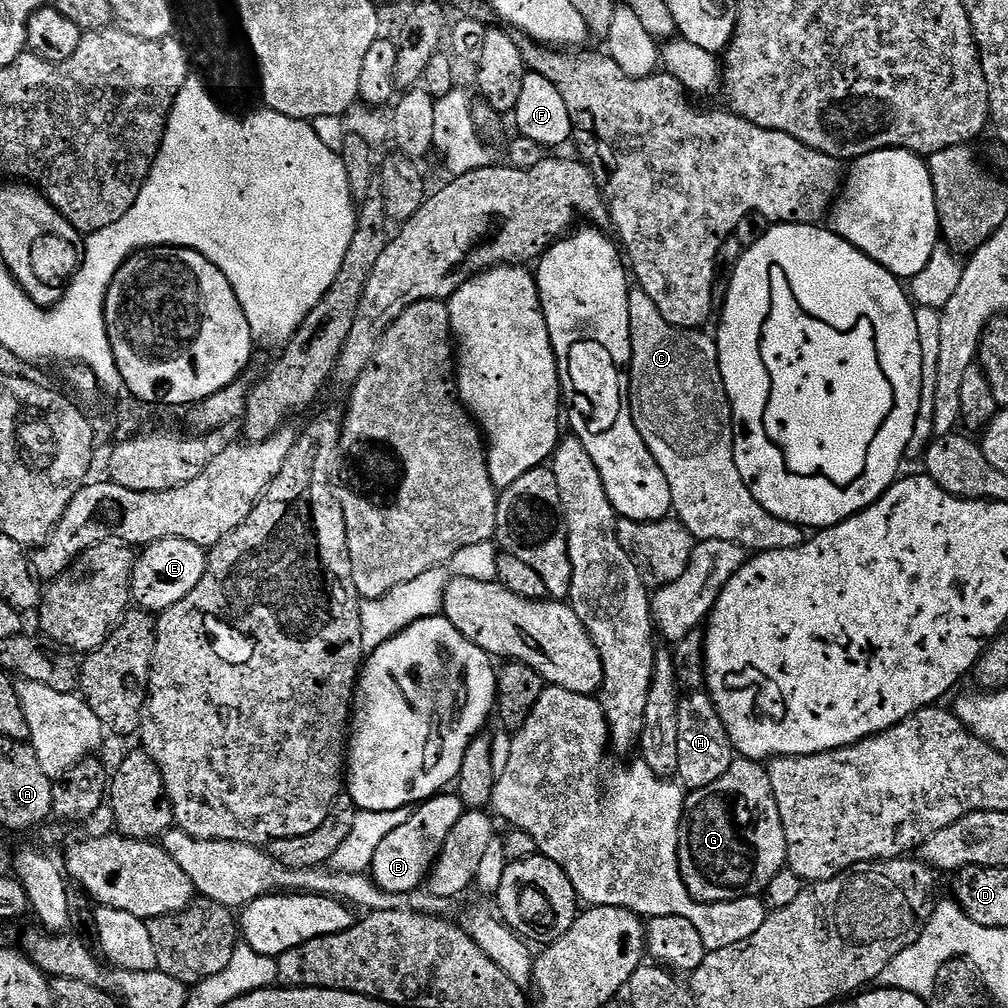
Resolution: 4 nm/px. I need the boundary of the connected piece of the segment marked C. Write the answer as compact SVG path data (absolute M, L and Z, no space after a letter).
M639 286L633 287L629 291L628 301L630 302L630 334L632 335L632 365L628 367L628 397L630 398L632 421L634 426L638 426L638 434L642 434L642 442L646 442L654 462L658 462L662 474L666 474L666 482L670 482L670 498L672 499L672 512L675 519L679 520L688 533L697 541L721 540L722 542L734 542L752 554L797 548L806 539L805 529L799 528L797 524L786 522L782 518L774 518L774 514L767 512L752 497L746 482L742 482L742 474L738 474L738 466L734 462L732 407L730 406L730 398L726 394L726 382L722 382L722 370L720 369L718 346L715 339L711 335L707 336L707 331L704 330L670 326L670 322L666 322L666 318L662 318L662 314L658 314L658 306L654 306L654 302L650 302L650 294L646 294Z

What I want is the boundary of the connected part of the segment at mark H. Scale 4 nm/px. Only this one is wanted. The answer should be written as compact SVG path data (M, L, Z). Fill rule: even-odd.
M692 690L681 695L678 706L678 770L676 776L685 789L705 788L726 770L730 770L734 759L732 740L726 726L714 706L712 697L704 690Z

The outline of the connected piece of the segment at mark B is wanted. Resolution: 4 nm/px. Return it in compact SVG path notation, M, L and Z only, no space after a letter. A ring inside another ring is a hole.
M437 794L431 800L423 801L408 820L398 826L398 830L390 830L390 834L382 838L378 850L374 850L374 862L370 869L372 881L379 888L390 894L406 894L417 891L427 881L450 830L454 830L458 818L462 818L466 811L459 795L448 795Z

